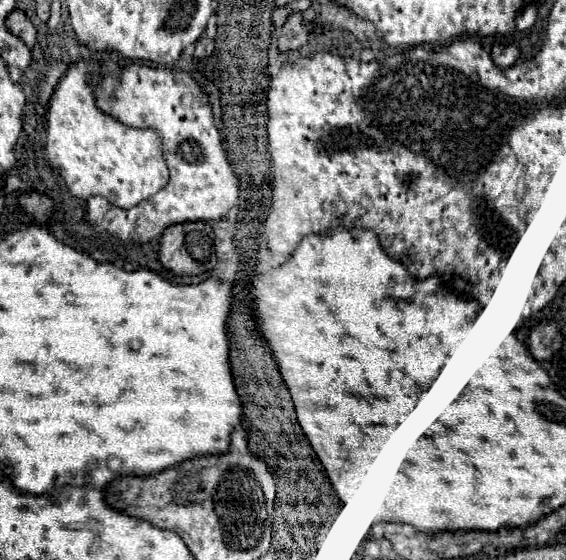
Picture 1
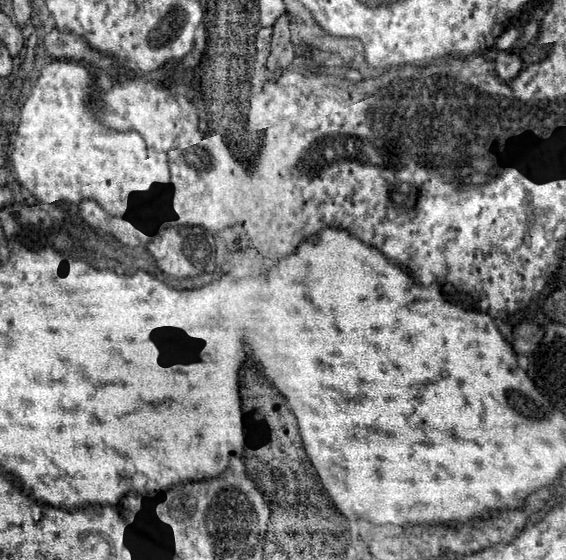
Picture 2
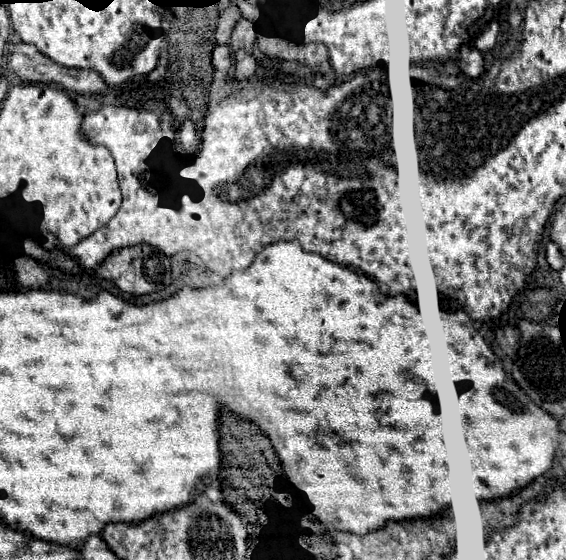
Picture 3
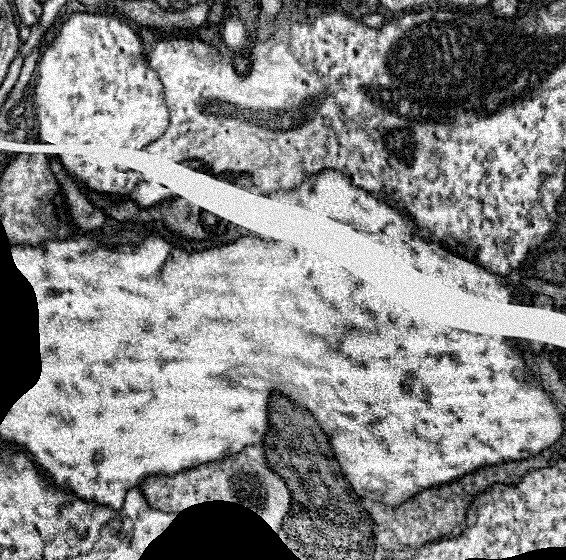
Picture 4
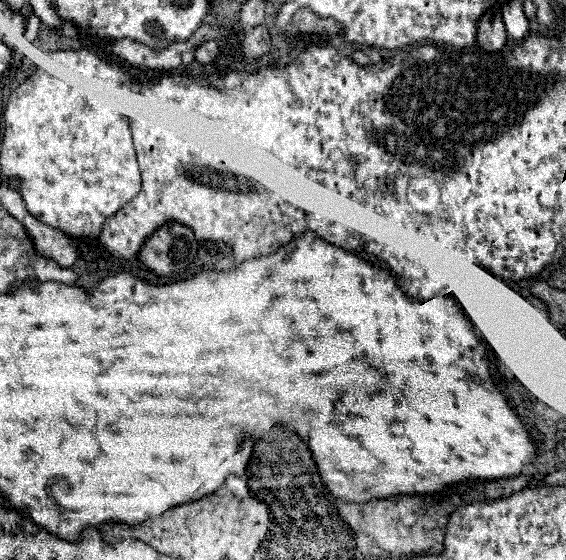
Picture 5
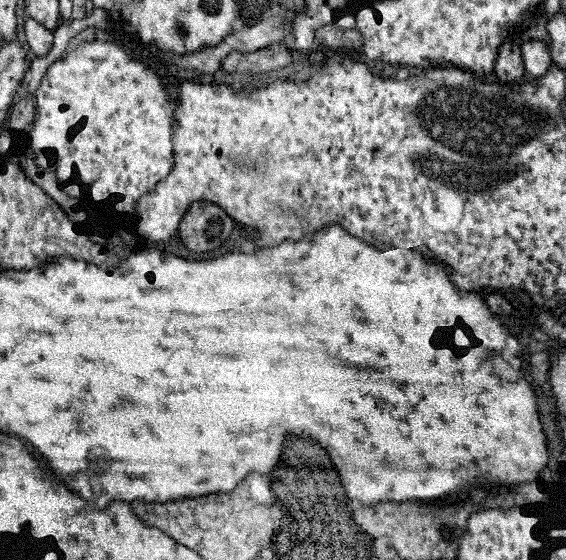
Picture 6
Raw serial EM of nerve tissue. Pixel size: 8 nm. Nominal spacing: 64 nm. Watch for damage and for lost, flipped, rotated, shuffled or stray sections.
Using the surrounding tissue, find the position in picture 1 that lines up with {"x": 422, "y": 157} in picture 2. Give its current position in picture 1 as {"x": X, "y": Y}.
{"x": 424, "y": 142}

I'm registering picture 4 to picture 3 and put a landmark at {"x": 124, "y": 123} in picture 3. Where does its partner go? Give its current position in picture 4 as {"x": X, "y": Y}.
{"x": 178, "y": 54}

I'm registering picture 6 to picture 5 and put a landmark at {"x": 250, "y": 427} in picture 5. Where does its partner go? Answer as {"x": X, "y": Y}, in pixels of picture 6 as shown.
{"x": 290, "y": 408}

